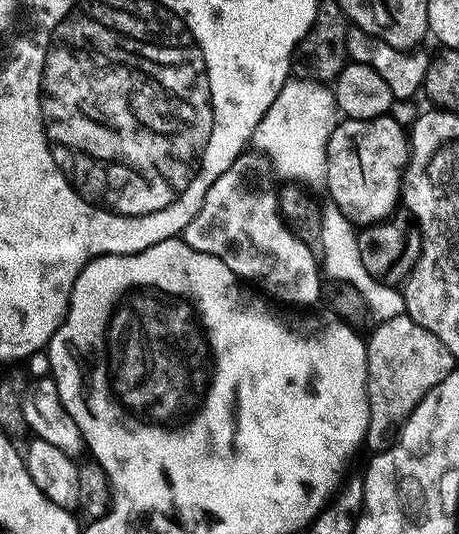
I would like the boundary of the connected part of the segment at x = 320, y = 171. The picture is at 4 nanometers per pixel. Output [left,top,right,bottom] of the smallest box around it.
[254,78,337,184]

